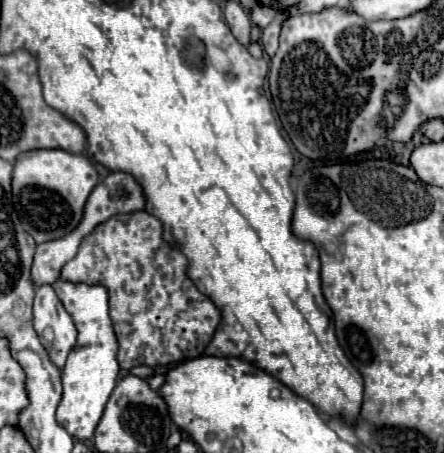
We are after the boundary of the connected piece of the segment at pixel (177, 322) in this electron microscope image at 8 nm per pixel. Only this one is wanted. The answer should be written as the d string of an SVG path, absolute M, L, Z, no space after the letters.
M126 213L114 215L94 233L84 237L80 249L72 261L62 269L62 279L66 281L84 281L84 283L102 283L110 293L110 317L118 337L118 363L122 369L130 371L138 365L166 367L180 363L182 359L200 357L206 345L210 343L216 327L222 321L220 309L212 303L210 297L202 295L192 279L186 273L188 259L162 239L162 223L146 213Z

